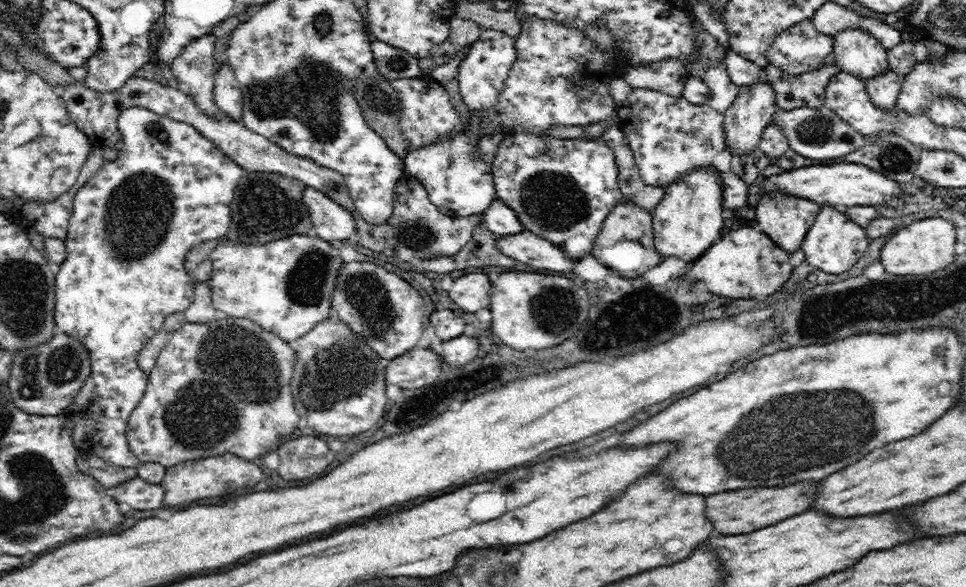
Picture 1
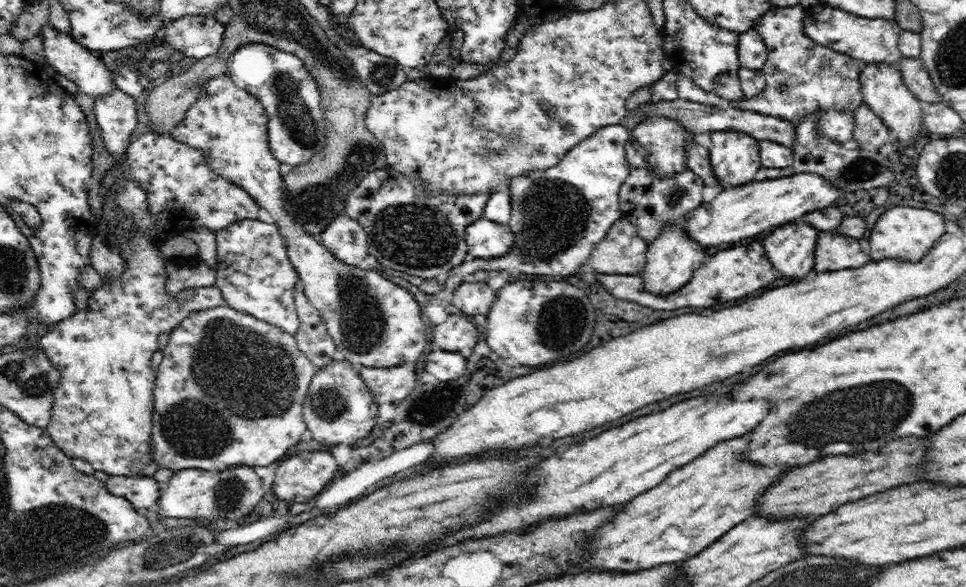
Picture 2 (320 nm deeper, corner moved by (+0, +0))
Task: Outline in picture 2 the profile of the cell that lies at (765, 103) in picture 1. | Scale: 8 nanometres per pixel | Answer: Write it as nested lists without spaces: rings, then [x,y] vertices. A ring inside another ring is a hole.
[[[718,130],[711,134],[709,149],[709,159],[717,176],[719,185],[723,190],[728,190],[734,186],[742,186],[746,182],[754,180],[754,174],[762,167],[758,141],[746,132],[736,130]]]

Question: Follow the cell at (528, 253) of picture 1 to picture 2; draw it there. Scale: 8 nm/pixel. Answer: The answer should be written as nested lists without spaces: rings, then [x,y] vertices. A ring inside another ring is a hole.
[[[482,216],[465,230],[469,253],[475,258],[504,256],[514,244],[514,233],[509,224],[491,221]]]

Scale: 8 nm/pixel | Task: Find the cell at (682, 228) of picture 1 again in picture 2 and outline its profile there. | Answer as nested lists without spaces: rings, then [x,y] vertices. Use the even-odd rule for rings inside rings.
[[[686,217],[681,222],[664,224],[658,238],[654,238],[647,246],[646,264],[640,275],[645,289],[652,294],[666,296],[670,292],[680,290],[692,278],[694,271],[706,262],[707,249],[702,248],[685,233],[682,222],[686,222]]]

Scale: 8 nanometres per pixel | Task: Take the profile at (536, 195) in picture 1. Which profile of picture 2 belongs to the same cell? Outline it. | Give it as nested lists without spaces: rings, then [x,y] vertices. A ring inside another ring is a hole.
[[[620,124],[602,127],[597,133],[592,134],[586,141],[580,142],[570,148],[564,154],[564,158],[556,166],[550,166],[548,170],[530,170],[528,174],[518,174],[510,178],[508,189],[512,205],[512,214],[509,225],[514,233],[513,247],[498,258],[484,259],[475,258],[469,262],[463,262],[455,266],[445,283],[448,292],[454,292],[462,283],[462,278],[468,274],[474,274],[476,270],[494,270],[510,272],[526,272],[522,276],[534,276],[546,274],[546,276],[570,276],[580,266],[588,262],[591,252],[608,232],[623,212],[619,203],[619,192],[622,184],[629,175],[630,165],[624,150],[625,143],[633,138],[633,129],[628,129]]]

